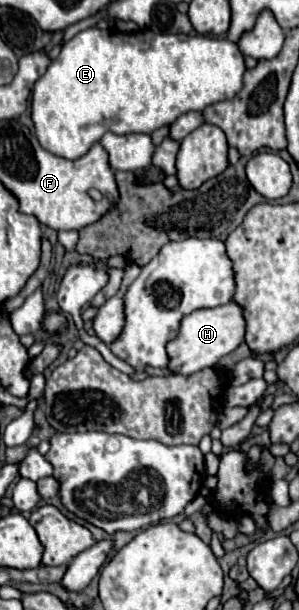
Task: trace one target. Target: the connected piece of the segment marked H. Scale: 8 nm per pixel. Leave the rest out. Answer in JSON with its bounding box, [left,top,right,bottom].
[166,302,246,376]

